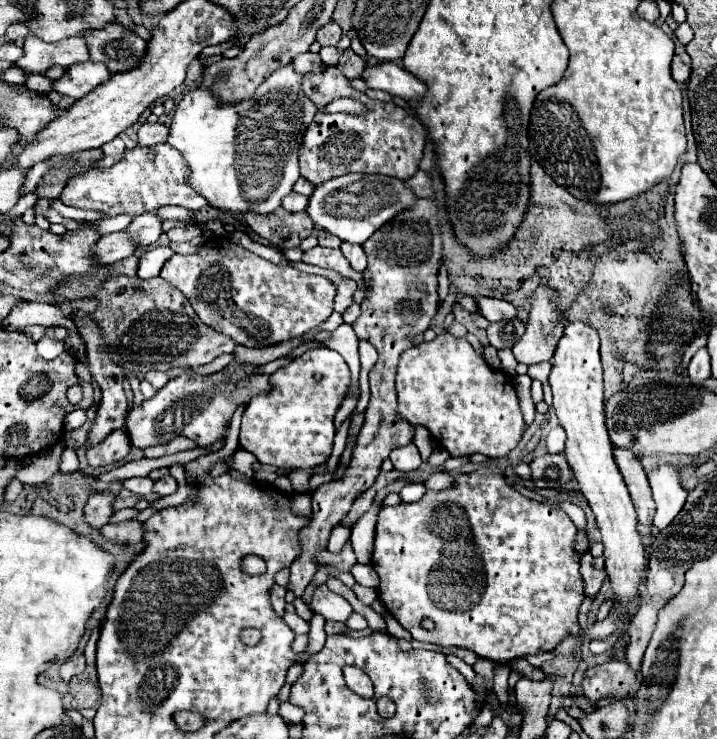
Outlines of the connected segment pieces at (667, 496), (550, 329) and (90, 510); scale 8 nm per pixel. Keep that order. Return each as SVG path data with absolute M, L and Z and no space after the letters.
M669 464L657 466L649 474L649 484L653 490L655 504L657 504L653 526L659 530L665 530L673 522L673 518L681 512L687 500L687 492L681 486L679 470Z
M539 286L533 292L527 332L513 346L517 362L531 366L553 358L553 352L563 332L563 326L557 324L563 314L555 308L555 296L557 292L547 286Z
M115 480L111 482L111 490L109 492L101 492L101 494L91 494L87 504L85 504L85 522L91 526L91 528L101 528L103 524L109 522L109 516L113 514L113 508L111 508L111 502L113 502L113 496L119 492L119 488L123 488L123 482L121 480Z

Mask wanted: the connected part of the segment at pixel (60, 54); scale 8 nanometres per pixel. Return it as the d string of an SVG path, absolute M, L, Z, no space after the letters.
M81 34L51 44L37 36L27 36L23 52L25 54L15 62L15 66L23 68L27 74L45 74L51 66L69 68L71 64L89 60L89 50Z

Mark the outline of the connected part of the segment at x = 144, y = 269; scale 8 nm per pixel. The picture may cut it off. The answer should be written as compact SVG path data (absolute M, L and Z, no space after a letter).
M155 246L147 252L143 252L143 256L139 258L139 268L137 268L137 276L139 278L155 278L163 264L173 256L173 250L169 246Z

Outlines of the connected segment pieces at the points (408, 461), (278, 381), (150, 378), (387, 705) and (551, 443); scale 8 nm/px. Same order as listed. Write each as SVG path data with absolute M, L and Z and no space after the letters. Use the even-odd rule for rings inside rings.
M409 442L407 446L395 448L389 458L391 458L395 470L399 470L399 472L411 472L421 466L421 456L419 456L419 450L413 442Z
M313 348L291 360L269 376L271 390L263 396L253 396L247 404L241 424L241 448L253 452L263 464L287 468L323 464L333 448L333 418L347 394L349 380L347 362L329 348ZM317 372L323 376L321 380L315 378Z
M151 370L151 372L147 372L147 374L145 374L145 380L147 380L151 386L155 386L155 388L163 388L163 384L167 384L167 382L169 382L169 376L167 376L165 372Z
M379 698L377 700L377 710L379 710L379 716L391 718L395 714L395 702L391 698Z
M555 426L545 440L545 446L551 454L561 454L565 448L565 430L561 426Z

